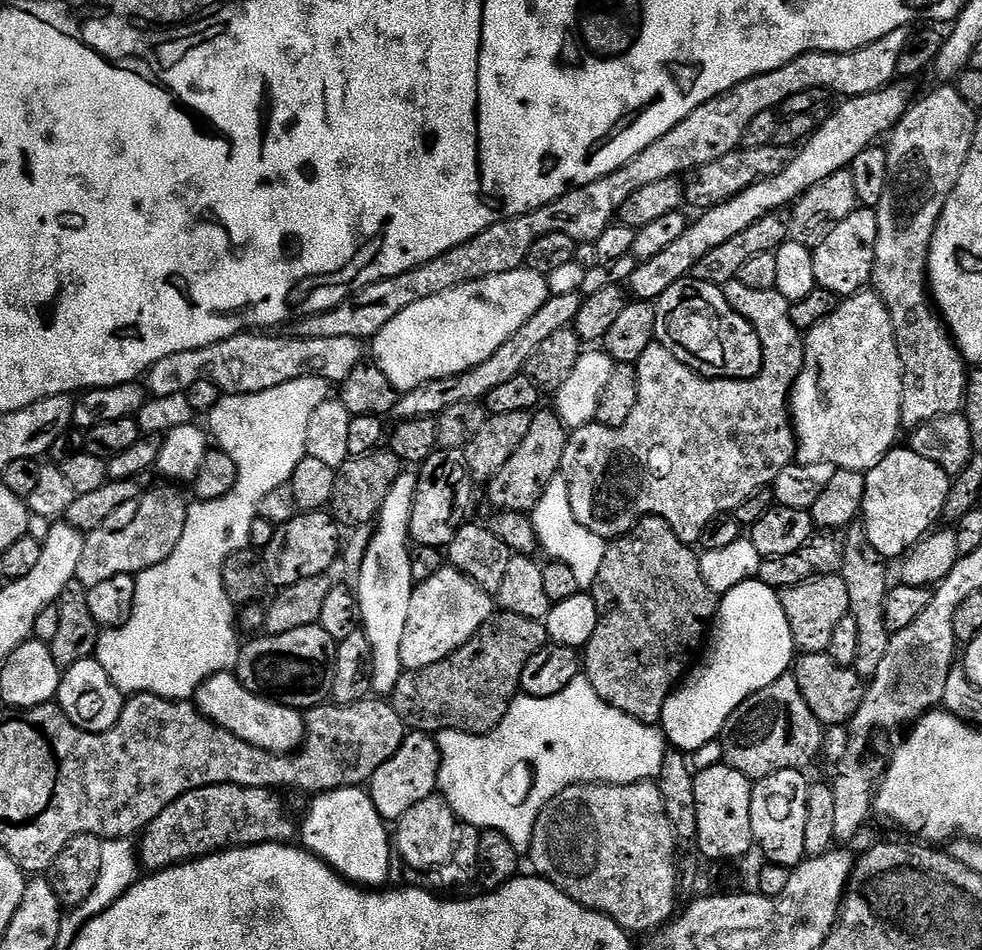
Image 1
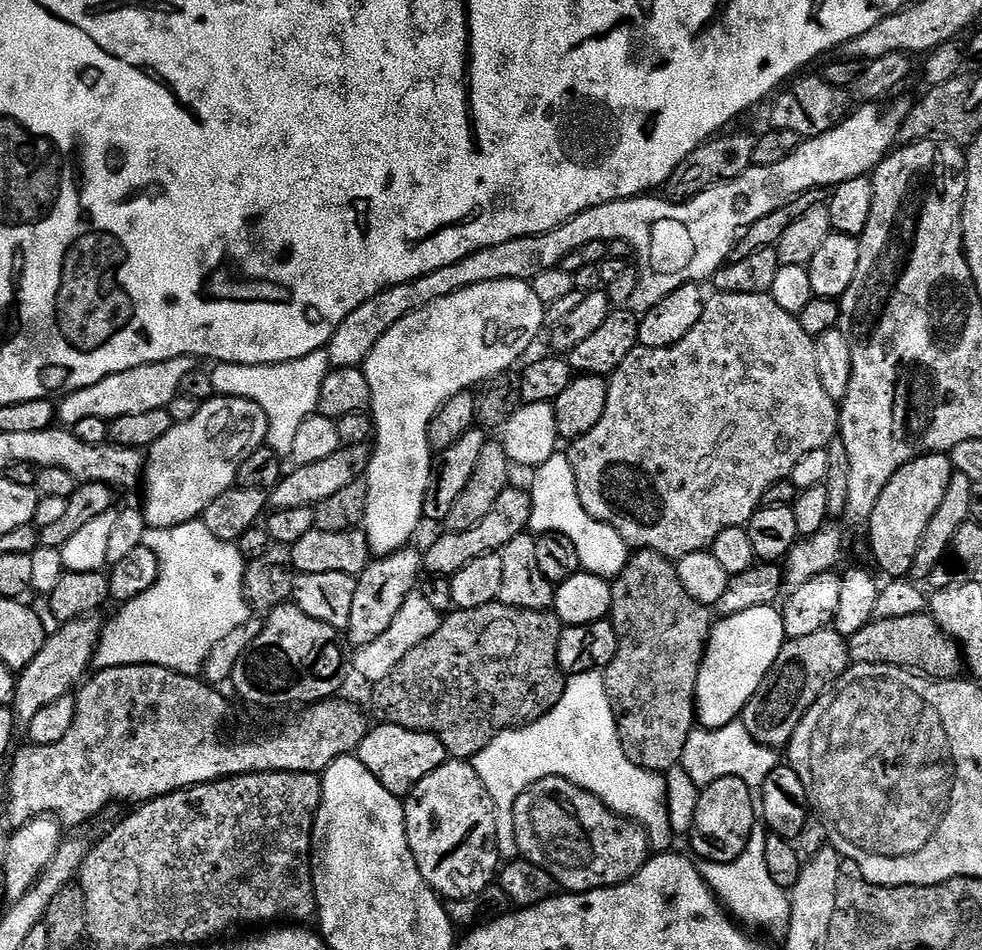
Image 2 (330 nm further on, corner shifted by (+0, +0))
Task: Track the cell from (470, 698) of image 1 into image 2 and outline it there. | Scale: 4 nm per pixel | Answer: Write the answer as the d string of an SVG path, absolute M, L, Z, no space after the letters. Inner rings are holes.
M499 602L478 606L474 610L466 610L465 608L453 610L441 619L438 630L434 634L430 634L430 638L426 638L426 642L414 646L414 650L410 650L406 654L406 658L402 658L402 662L398 662L398 666L394 666L394 670L390 674L386 674L386 678L382 678L382 682L371 685L373 712L371 715L373 717L376 715L375 719L381 724L393 724L394 726L402 726L406 730L418 730L426 734L434 734L442 742L442 746L446 746L449 757L471 761L473 756L486 750L486 746L490 746L490 742L498 734L502 734L510 728L523 728L524 725L545 716L554 706L558 706L558 698L562 698L566 683L564 671L558 666L558 642L561 631L562 621L552 610L531 612L521 608L511 608Z

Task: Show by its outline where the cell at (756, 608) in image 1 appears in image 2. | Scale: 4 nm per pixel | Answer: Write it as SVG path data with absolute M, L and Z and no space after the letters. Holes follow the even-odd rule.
M758 606L713 623L708 649L698 670L696 714L699 727L721 728L743 713L786 643L780 613L781 609L776 606Z

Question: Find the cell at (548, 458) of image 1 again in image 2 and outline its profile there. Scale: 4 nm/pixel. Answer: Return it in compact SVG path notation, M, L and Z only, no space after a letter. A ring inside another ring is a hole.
M510 486L498 498L498 502L494 502L490 514L486 514L486 518L482 518L482 522L478 526L474 526L474 530L466 530L465 532L449 532L445 531L444 536L440 536L427 549L423 549L424 568L431 573L432 576L446 576L451 578L454 574L458 574L458 570L462 570L462 566L467 566L469 562L474 562L474 558L482 558L491 552L500 553L507 544L514 542L514 538L525 535L529 531L532 522L532 494L531 491L524 492L516 486Z

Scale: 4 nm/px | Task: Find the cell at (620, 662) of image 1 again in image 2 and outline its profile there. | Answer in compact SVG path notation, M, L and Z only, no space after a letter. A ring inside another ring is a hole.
M636 550L629 555L626 566L611 581L612 610L610 619L620 638L620 645L602 675L612 713L616 719L618 734L626 757L636 767L667 774L680 764L686 750L686 738L690 738L697 723L696 687L698 670L708 649L708 636L712 633L714 612L702 602L694 602L686 594L686 586L676 573L676 566L668 557L647 550Z

